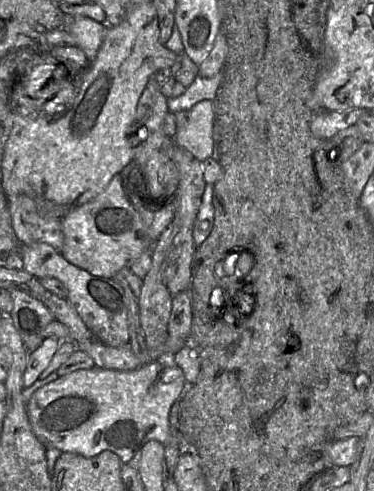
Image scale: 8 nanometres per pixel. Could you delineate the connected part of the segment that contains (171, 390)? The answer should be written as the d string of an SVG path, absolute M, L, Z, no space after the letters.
M164 353L134 370L112 370L94 366L73 371L35 391L26 404L26 410L34 434L46 447L87 458L108 450L117 454L122 464L135 462L136 465L143 445L150 440L165 445L169 440L171 408L188 385L182 369L175 362L175 354Z

